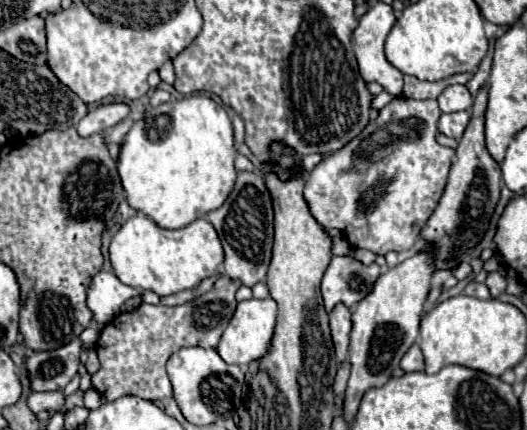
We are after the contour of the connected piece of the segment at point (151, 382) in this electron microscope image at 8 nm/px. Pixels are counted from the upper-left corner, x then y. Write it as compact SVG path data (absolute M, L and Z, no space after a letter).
M219 275L213 289L193 301L179 307L161 307L161 305L139 305L131 313L117 315L111 323L105 325L101 339L97 343L97 355L101 369L93 375L93 387L107 399L115 401L123 395L135 395L149 401L161 401L173 395L171 381L165 373L165 363L173 351L181 347L199 345L205 349L217 347L225 327L229 325L237 301L235 293L241 287L237 279Z

